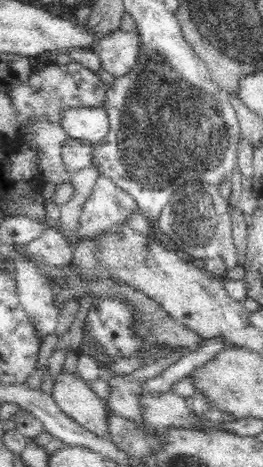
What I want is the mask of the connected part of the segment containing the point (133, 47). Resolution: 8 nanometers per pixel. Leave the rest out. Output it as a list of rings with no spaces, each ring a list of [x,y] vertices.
[[[117,30],[101,40],[98,54],[103,69],[114,77],[126,75],[137,67],[141,42],[137,32]]]

